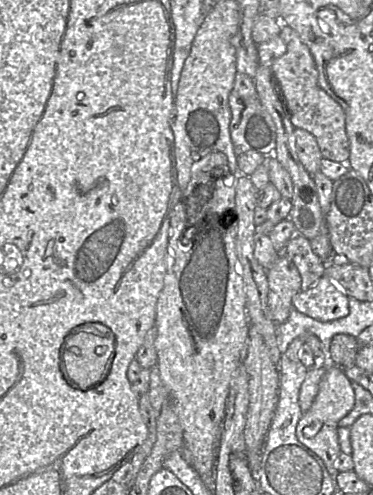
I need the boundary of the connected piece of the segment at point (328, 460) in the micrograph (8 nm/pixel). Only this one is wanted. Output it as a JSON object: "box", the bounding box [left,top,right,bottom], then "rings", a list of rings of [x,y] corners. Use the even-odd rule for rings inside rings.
{"box":[296,365,355,477],"rings":[[[329,365],[319,384],[318,393],[311,407],[303,413],[296,427],[298,439],[314,451],[325,463],[328,471],[336,477],[334,461],[341,453],[338,440],[339,421],[345,417],[355,406],[355,392],[352,381],[345,374],[345,370]]]}

